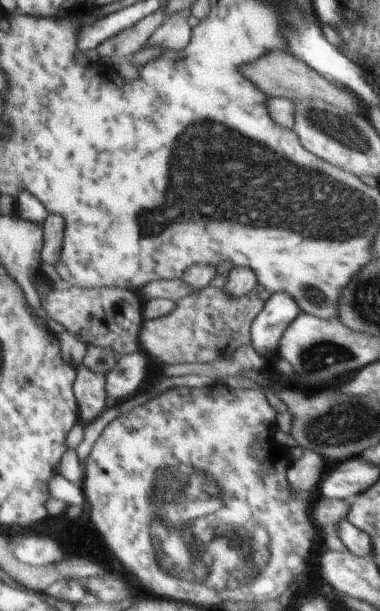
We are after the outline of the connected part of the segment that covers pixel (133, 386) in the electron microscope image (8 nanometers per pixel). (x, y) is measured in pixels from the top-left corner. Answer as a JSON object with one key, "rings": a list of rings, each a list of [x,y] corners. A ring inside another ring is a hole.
{"rings":[[[143,350],[125,354],[111,371],[105,371],[108,396],[119,402],[133,398],[147,377],[147,357]]]}

